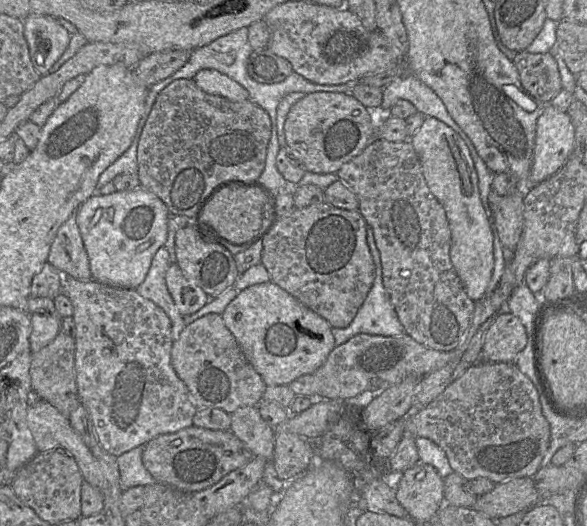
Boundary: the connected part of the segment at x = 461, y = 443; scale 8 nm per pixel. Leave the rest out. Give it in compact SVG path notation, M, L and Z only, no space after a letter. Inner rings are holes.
M478 362L467 368L463 374L457 377L428 405L421 407L421 409L417 411L413 411L406 418L400 419L405 419L406 432L411 433L414 437L428 438L439 445L445 452L453 471L468 480L484 477L497 484L515 478L533 477L541 468L542 459L550 444L550 425L542 412L539 390L532 381L519 370L515 362Z

